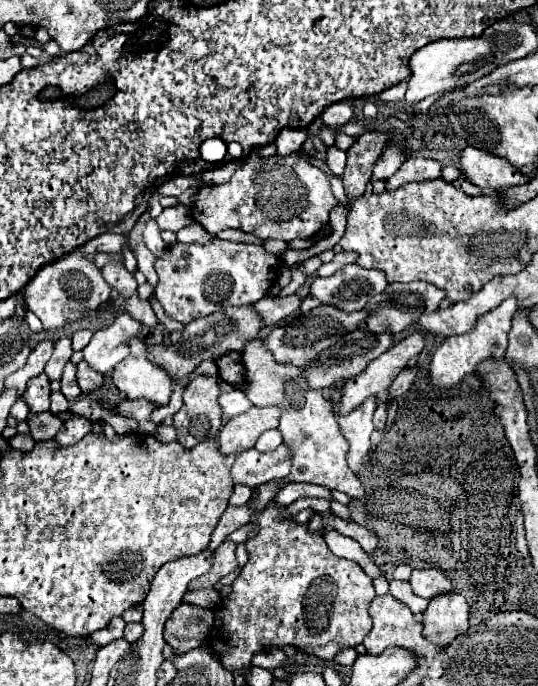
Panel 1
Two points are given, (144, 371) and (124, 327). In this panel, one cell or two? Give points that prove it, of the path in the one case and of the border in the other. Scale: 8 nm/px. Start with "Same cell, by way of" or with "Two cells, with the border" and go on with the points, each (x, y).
Two cells, with the border (111, 373), (130, 353), (130, 340), (141, 337)

